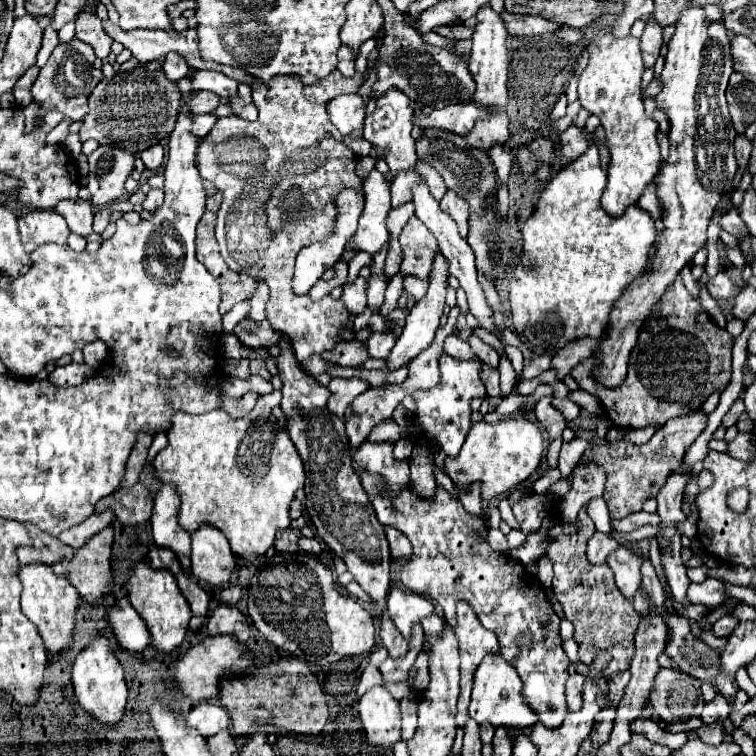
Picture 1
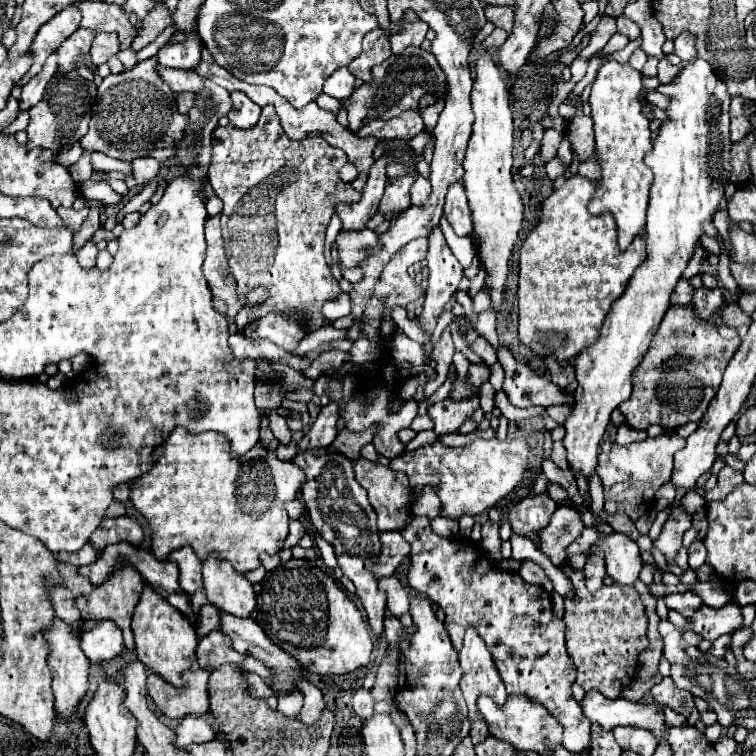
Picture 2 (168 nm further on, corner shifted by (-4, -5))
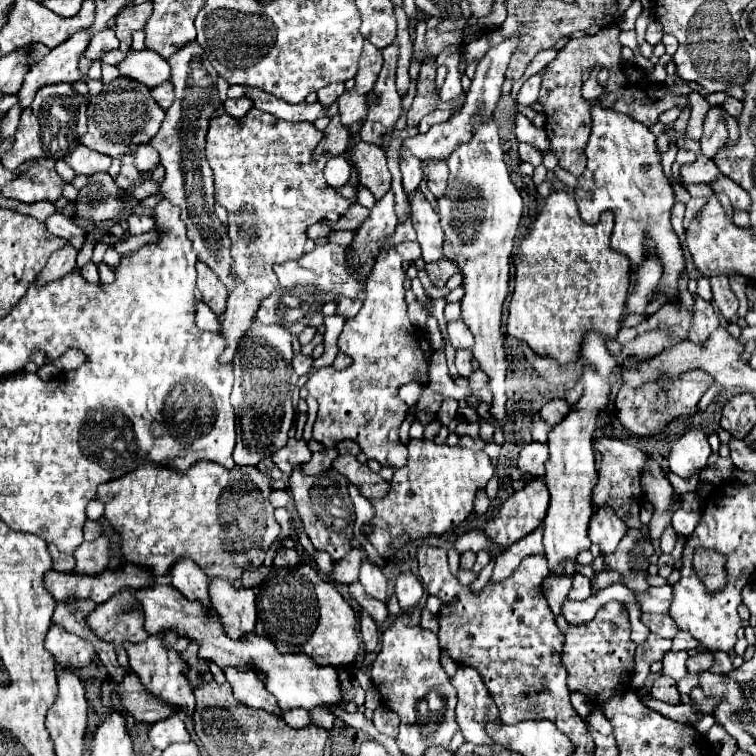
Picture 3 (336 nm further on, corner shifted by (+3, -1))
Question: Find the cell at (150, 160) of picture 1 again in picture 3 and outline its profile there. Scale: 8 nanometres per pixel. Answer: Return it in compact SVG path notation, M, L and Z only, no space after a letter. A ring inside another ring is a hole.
M125 155L121 159L121 169L119 169L119 175L115 177L115 183L121 189L129 189L131 185L135 185L137 179L139 179L139 171L133 165L133 155Z

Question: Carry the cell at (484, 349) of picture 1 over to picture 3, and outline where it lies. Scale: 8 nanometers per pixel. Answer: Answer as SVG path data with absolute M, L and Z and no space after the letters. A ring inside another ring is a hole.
M451 321L447 325L447 337L455 349L471 349L473 347L473 335L469 333L469 329L463 321Z

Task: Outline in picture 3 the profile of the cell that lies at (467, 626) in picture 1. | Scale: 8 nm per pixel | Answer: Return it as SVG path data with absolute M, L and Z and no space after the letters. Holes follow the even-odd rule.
M461 665L457 673L451 677L451 683L457 691L457 723L465 741L483 745L491 743L485 733L485 723L499 721L497 705L493 703L491 695L487 693L479 673Z

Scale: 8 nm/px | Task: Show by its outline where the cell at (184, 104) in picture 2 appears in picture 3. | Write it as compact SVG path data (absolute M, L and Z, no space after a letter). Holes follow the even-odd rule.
M169 81L153 87L151 93L153 93L153 99L157 101L157 105L161 105L161 109L169 109L169 105L173 103L173 85Z

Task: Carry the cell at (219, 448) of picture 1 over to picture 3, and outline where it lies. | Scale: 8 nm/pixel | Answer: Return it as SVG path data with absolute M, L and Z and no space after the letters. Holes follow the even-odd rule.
M199 461L199 463L193 465L187 473L179 473L179 471L173 471L173 469L157 467L157 465L153 465L153 463L143 463L139 469L127 473L127 475L123 475L123 477L119 477L119 479L113 479L113 481L109 481L109 483L99 485L95 499L103 501L103 505L105 505L105 513L103 513L105 523L121 535L121 541L119 541L119 545L121 545L121 565L127 565L127 563L131 563L131 565L141 565L141 567L147 567L155 577L161 577L161 575L167 575L169 569L171 569L179 559L187 557L187 559L193 559L209 577L225 577L225 579L233 581L233 579L239 579L245 569L255 569L255 567L263 565L263 559L265 559L267 549L273 545L273 541L275 541L277 535L279 535L279 523L273 519L273 507L271 507L271 503L269 503L269 495L271 495L269 483L271 483L271 479L269 479L265 473L261 473L257 467L235 467L235 469L227 471L225 467L215 465L215 463L211 463L211 461Z

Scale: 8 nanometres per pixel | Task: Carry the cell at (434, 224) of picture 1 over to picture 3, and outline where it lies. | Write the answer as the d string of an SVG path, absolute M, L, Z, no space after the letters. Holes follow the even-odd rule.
M405 153L405 161L401 161L401 173L403 173L405 193L415 191L419 187L419 183L423 181L421 161L417 161L417 157L409 157L409 153Z

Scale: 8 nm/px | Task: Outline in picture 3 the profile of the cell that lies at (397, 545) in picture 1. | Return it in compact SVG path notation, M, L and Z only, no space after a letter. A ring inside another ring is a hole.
M351 549L341 561L333 561L333 569L331 569L329 577L335 583L345 583L345 585L357 581L357 577L359 577L359 563L361 563L363 557L365 557L365 551Z

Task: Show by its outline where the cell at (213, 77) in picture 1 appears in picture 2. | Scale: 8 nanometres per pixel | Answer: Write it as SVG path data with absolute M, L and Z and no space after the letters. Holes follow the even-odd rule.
M158 65L158 73L172 87L172 91L176 91L176 93L182 93L182 91L200 93L200 91L204 91L204 77L200 77L196 71L168 69L168 67Z

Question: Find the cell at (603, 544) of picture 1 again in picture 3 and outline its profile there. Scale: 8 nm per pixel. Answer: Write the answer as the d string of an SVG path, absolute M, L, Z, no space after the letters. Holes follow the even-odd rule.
M577 573L577 575L573 577L573 587L571 587L567 599L569 599L569 601L583 601L583 599L587 599L589 595L591 595L591 581L589 581L587 577L583 577L583 575Z

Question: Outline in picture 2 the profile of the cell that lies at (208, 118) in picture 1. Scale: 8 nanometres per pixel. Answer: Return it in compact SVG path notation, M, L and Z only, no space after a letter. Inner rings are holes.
M154 55L146 61L140 61L132 71L122 71L118 75L108 75L102 81L102 85L98 87L96 103L92 107L90 129L80 139L80 145L84 149L98 151L98 153L104 153L104 155L120 159L120 161L134 161L136 157L146 157L156 149L172 147L174 141L180 141L180 137L184 137L188 119L176 111L174 93L166 85L166 81L162 81L160 73L156 73L156 65L158 65L158 61L156 61L156 55Z

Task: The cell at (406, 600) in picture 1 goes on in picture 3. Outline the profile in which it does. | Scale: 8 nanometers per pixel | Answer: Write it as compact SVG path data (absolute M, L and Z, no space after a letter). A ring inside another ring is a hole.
M367 559L361 561L359 581L371 597L375 597L379 601L387 601L387 579L385 579L383 571L379 567L375 567L373 563L369 563Z

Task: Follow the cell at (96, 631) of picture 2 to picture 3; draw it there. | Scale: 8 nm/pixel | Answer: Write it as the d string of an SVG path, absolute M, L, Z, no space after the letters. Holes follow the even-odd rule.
M51 625L45 639L45 649L53 655L59 667L69 669L87 667L95 657L95 649L89 641L81 639L79 635L67 633L61 625Z

